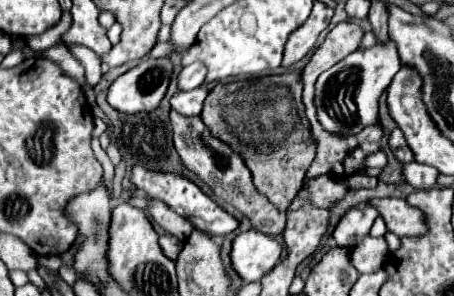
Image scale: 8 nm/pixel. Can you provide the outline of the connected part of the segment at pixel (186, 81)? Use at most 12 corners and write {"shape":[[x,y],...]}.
{"shape":[[204,63],[180,71],[178,89],[192,91],[204,83]]}

